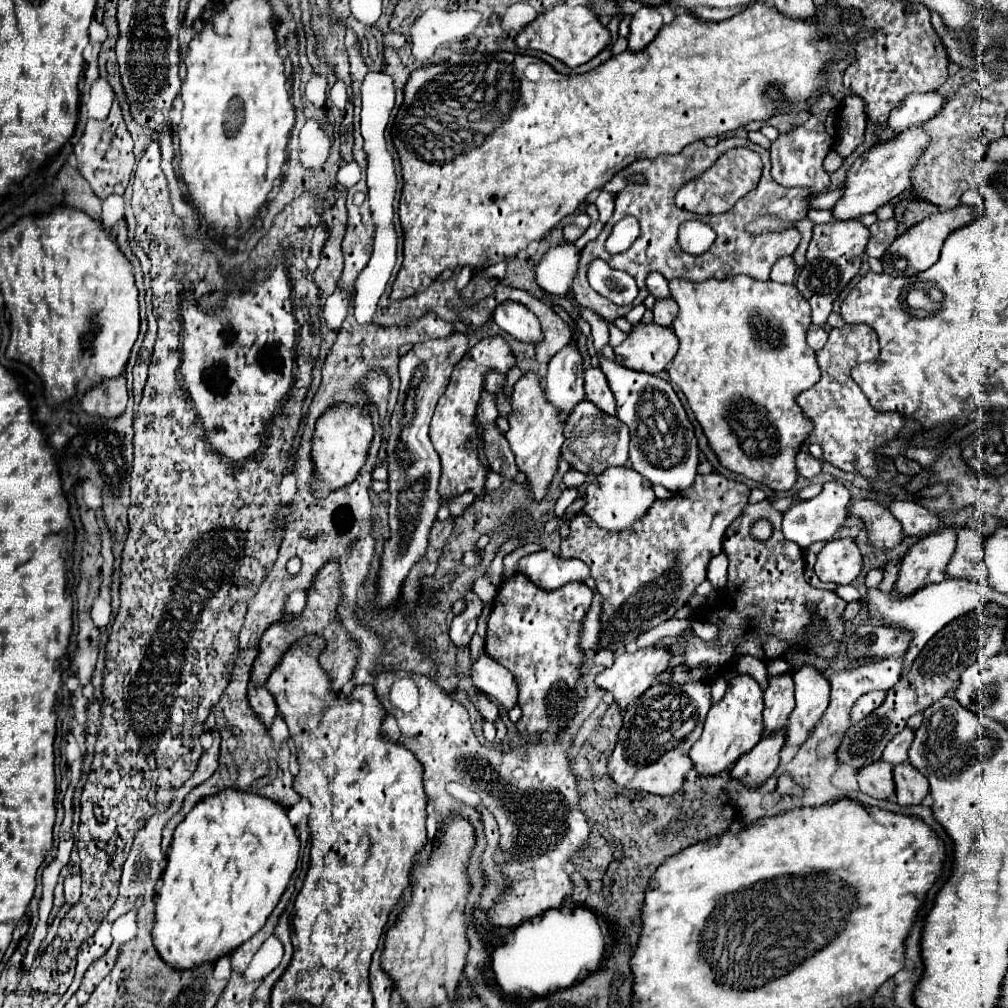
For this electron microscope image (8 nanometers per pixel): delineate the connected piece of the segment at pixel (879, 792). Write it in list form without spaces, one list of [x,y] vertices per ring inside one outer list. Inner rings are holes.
[[[873,761],[873,765],[865,765],[865,769],[857,771],[859,789],[877,799],[889,799],[895,793],[893,785],[893,765],[887,761]]]

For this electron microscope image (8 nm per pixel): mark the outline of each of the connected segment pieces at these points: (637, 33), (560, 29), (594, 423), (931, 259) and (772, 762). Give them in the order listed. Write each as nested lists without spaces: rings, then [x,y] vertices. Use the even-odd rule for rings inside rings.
[[[641,7],[631,21],[631,33],[629,33],[629,49],[639,51],[643,49],[649,41],[655,39],[655,35],[659,33],[659,29],[663,27],[663,19],[659,15],[657,9],[649,9],[649,7]]]
[[[559,3],[553,9],[539,13],[529,25],[525,25],[517,33],[515,43],[523,49],[537,49],[547,55],[553,55],[555,59],[563,61],[569,67],[579,67],[589,59],[593,59],[597,53],[601,53],[611,43],[611,35],[609,29],[587,5],[571,7],[567,3]]]
[[[583,399],[575,405],[573,413],[569,413],[565,421],[565,443],[561,447],[561,457],[577,471],[587,477],[599,477],[609,467],[621,467],[627,461],[629,447],[629,429],[621,425],[615,417],[609,417],[597,409],[591,401]]]
[[[959,205],[955,209],[947,209],[947,211],[939,211],[935,215],[929,215],[917,227],[907,229],[901,237],[897,237],[891,243],[891,247],[883,255],[883,269],[885,269],[885,273],[891,275],[891,277],[911,277],[911,275],[917,275],[917,273],[929,269],[933,263],[937,263],[941,245],[947,239],[947,235],[951,231],[959,229],[961,225],[971,223],[981,213],[983,213],[983,207],[965,207],[965,205]]]
[[[785,729],[769,733],[769,737],[761,737],[761,741],[751,749],[751,753],[739,757],[739,761],[731,769],[733,779],[743,781],[743,785],[747,787],[761,785],[777,769],[783,745],[785,745]]]

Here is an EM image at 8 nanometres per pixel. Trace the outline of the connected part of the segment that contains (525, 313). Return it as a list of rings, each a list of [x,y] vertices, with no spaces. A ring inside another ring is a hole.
[[[505,301],[505,305],[499,305],[497,311],[493,311],[493,319],[505,333],[519,341],[537,343],[541,339],[541,325],[537,317],[533,317],[533,311],[525,309],[525,305]]]

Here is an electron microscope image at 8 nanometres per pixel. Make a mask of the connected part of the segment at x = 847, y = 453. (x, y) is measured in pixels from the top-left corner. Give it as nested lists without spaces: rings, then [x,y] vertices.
[[[853,323],[841,329],[829,331],[829,343],[817,353],[817,363],[821,369],[821,379],[811,389],[797,397],[797,405],[813,421],[813,431],[809,433],[809,443],[819,443],[823,449],[823,461],[839,467],[847,473],[857,473],[867,479],[879,477],[877,467],[877,447],[889,443],[903,429],[907,419],[901,413],[881,413],[873,411],[861,387],[853,381],[851,369],[859,363],[875,361],[879,353],[879,341],[869,325]]]

